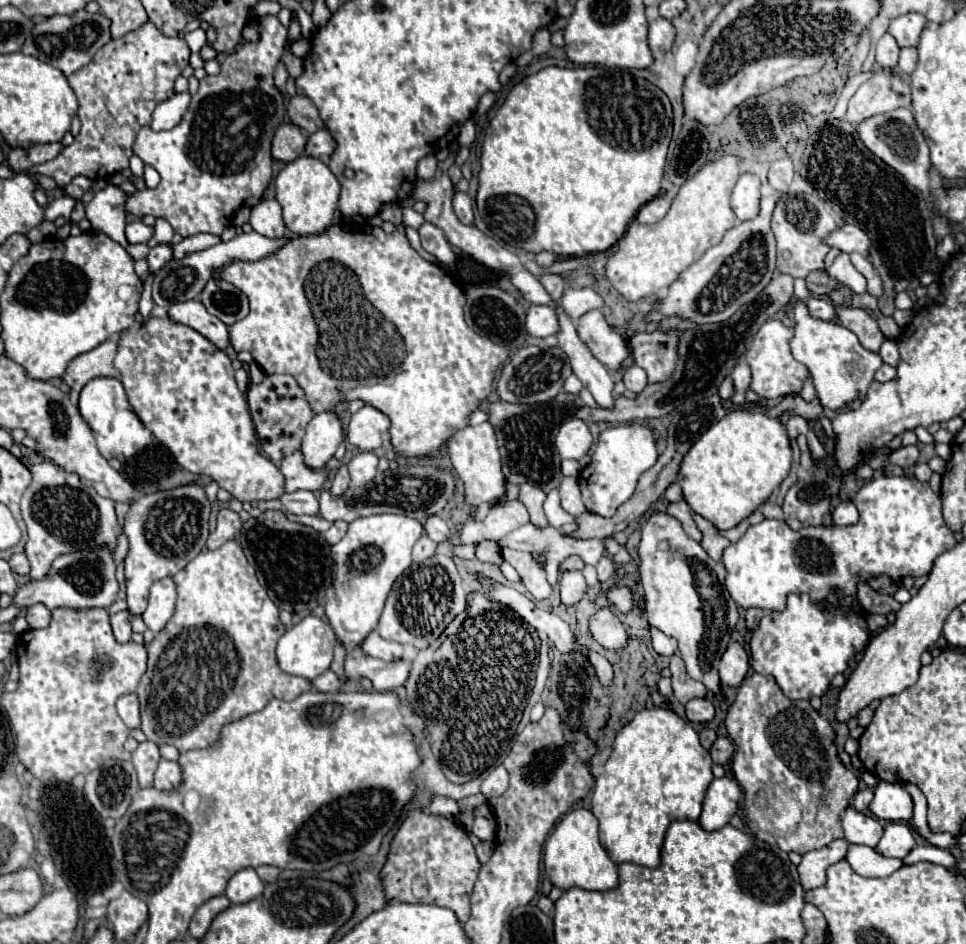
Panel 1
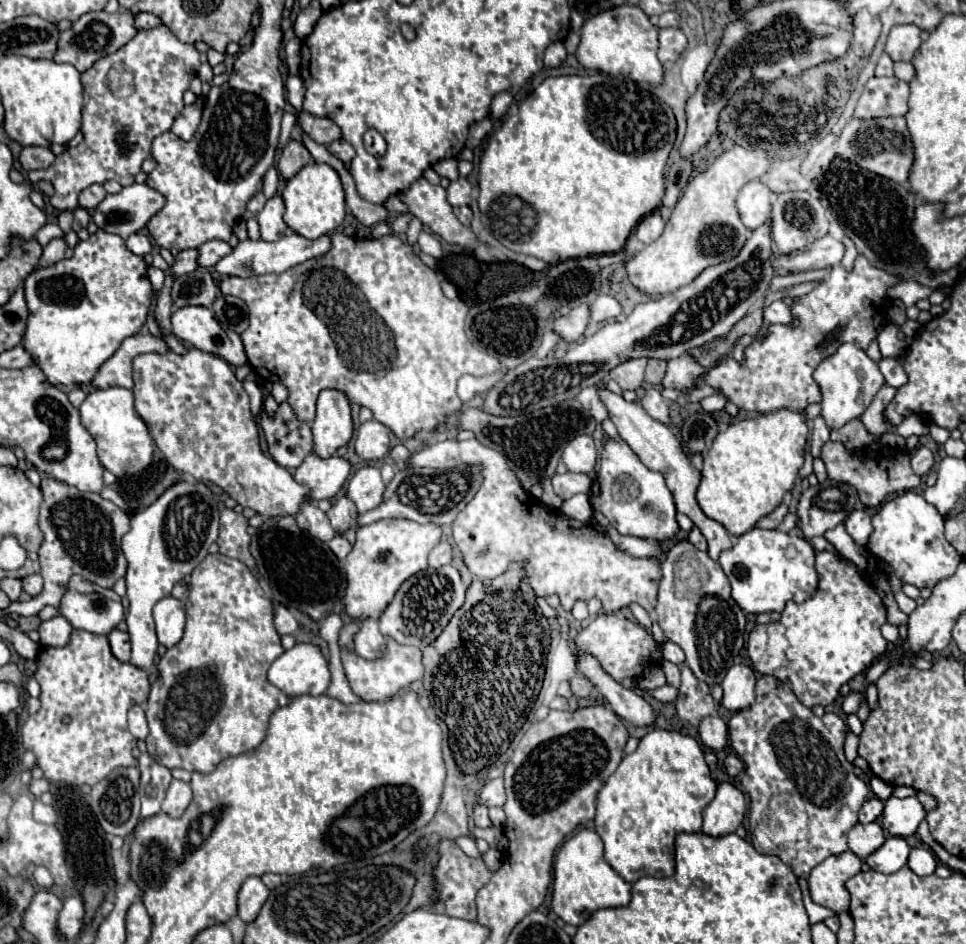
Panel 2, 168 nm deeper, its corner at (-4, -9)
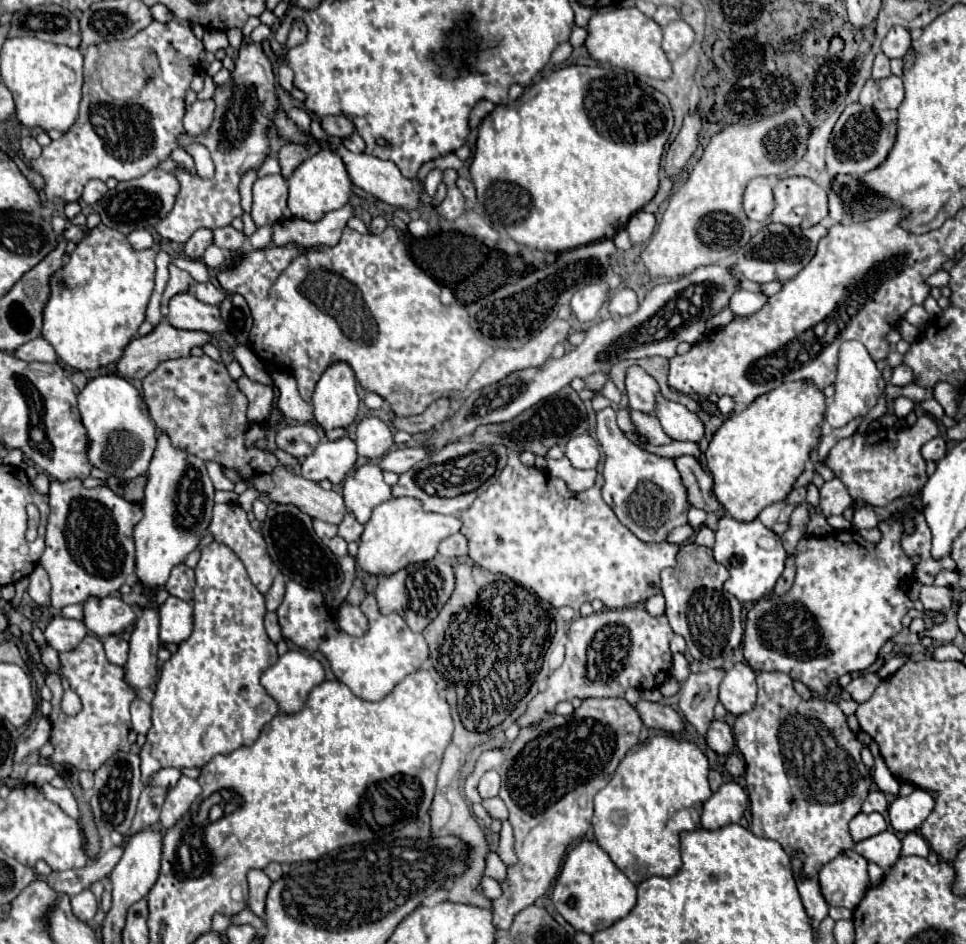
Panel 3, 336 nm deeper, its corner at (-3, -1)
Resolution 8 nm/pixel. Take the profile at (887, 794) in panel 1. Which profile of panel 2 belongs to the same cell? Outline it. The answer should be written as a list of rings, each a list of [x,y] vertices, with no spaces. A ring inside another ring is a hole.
[[[916,796],[910,798],[888,798],[884,802],[884,814],[882,814],[884,822],[882,826],[892,834],[892,836],[900,836],[900,838],[908,838],[912,834],[916,834],[918,824],[926,818],[926,810],[922,808],[922,804],[918,802]]]

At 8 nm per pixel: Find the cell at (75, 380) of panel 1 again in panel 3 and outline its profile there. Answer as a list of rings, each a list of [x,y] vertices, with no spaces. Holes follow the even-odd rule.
[[[161,320],[159,326],[155,330],[151,330],[147,336],[135,336],[135,338],[131,338],[131,342],[123,350],[123,356],[117,360],[117,372],[123,378],[127,378],[127,380],[143,380],[149,372],[155,370],[155,366],[159,362],[169,360],[169,358],[189,356],[189,350],[193,346],[203,346],[203,344],[207,344],[207,340],[209,340],[209,334],[205,334],[205,332],[177,330],[167,320]]]

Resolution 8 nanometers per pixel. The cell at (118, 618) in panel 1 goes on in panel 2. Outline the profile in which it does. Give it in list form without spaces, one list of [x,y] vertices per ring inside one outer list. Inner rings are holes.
[[[112,630],[108,634],[108,642],[110,642],[110,650],[112,654],[120,660],[120,662],[128,662],[130,660],[130,640],[128,634],[122,630]]]

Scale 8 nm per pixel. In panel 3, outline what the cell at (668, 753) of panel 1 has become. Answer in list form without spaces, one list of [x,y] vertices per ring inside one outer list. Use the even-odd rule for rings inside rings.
[[[655,734],[649,736],[645,744],[639,744],[627,752],[627,756],[617,766],[611,782],[595,796],[595,814],[593,814],[595,840],[633,884],[639,884],[649,876],[673,876],[681,868],[679,834],[683,830],[695,830],[699,826],[699,818],[705,830],[717,830],[741,820],[747,808],[747,792],[735,780],[731,780],[725,782],[713,794],[707,782],[707,774],[709,774],[707,756],[699,750],[695,742],[681,740],[671,734]]]

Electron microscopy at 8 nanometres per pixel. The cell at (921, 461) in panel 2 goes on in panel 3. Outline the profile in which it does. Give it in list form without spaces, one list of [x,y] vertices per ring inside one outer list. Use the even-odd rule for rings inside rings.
[[[941,436],[929,440],[929,442],[921,448],[921,456],[923,456],[925,460],[935,460],[935,462],[941,460],[941,458],[945,456],[945,452],[947,452],[947,446],[945,446],[945,440],[943,440]]]

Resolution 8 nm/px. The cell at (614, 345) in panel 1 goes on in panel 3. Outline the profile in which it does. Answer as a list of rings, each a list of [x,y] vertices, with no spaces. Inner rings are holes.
[[[637,364],[629,366],[625,374],[625,386],[629,396],[629,406],[641,412],[653,412],[655,410],[655,394],[659,392],[657,382]]]

